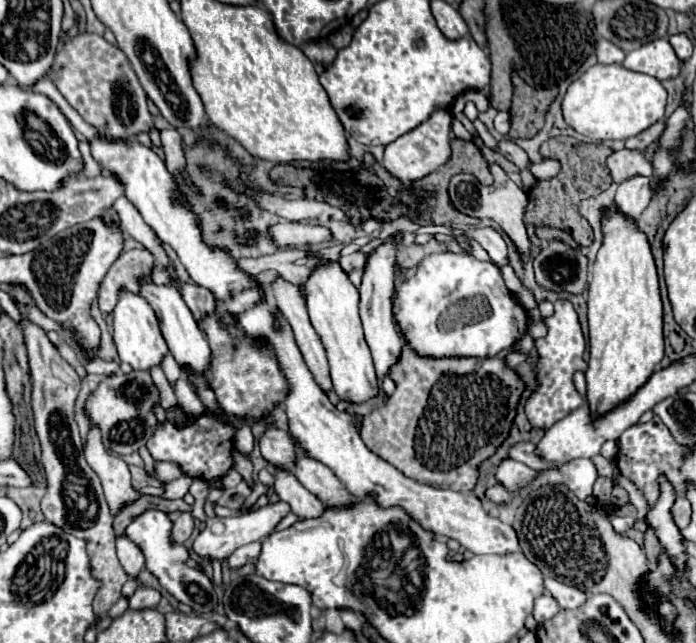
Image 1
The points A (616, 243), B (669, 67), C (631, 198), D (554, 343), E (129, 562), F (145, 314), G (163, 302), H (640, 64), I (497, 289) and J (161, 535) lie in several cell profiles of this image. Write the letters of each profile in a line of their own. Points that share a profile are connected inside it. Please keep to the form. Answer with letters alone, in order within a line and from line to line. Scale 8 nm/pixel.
A
B H
C
D
E
F
G
I
J

